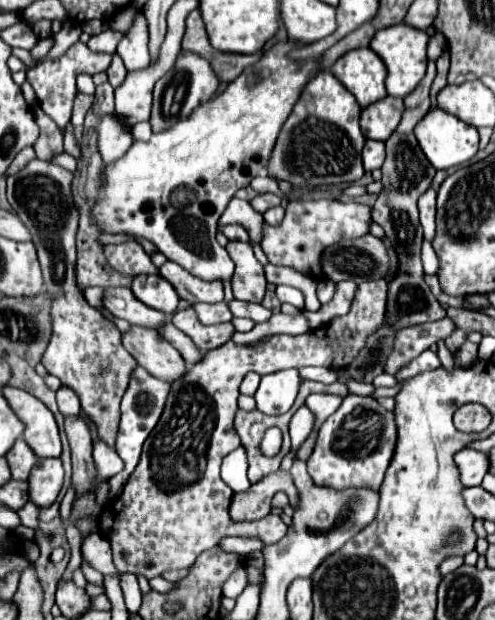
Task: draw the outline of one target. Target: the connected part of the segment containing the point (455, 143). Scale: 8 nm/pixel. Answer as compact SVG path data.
M432 107L422 117L422 121L418 121L418 125L414 127L414 135L420 143L420 149L436 169L450 169L450 167L462 165L464 161L472 159L478 151L478 131L438 107Z

